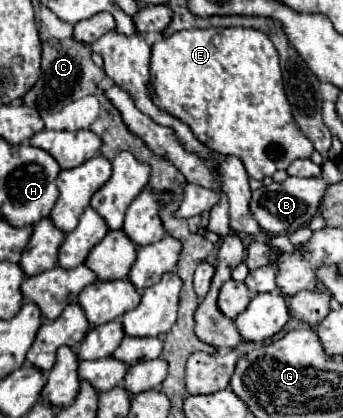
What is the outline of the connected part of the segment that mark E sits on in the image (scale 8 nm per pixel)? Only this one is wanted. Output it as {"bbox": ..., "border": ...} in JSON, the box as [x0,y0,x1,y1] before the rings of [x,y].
{"bbox":[152,28,314,180],"border":[[[206,28],[182,30],[152,46],[152,100],[172,116],[184,120],[196,138],[220,154],[238,156],[252,178],[262,180],[276,170],[286,170],[296,158],[310,158],[314,152],[312,142],[300,132],[292,118],[290,102],[284,94],[280,58],[268,36],[254,28]]]}

